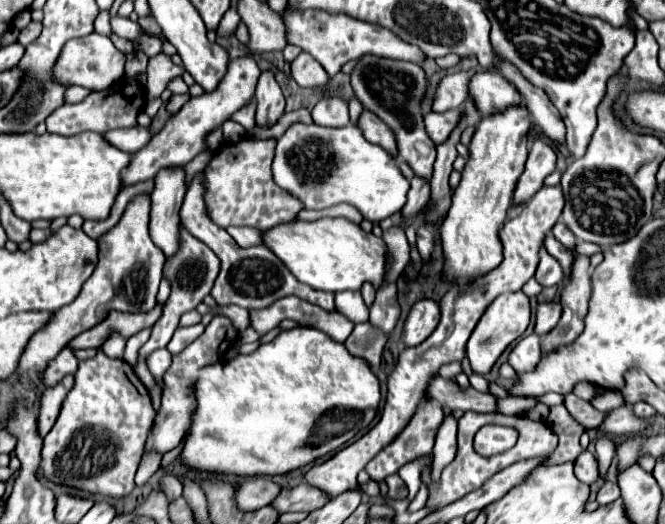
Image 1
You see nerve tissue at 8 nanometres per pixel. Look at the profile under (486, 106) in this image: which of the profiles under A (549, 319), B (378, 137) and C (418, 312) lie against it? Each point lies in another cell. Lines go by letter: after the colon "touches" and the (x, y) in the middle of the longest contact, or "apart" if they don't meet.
A: apart
B: apart
C: apart

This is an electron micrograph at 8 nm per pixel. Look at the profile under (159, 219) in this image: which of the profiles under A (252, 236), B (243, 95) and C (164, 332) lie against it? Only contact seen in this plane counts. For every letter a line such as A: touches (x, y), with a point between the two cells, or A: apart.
A: apart
B: touches (166, 167)
C: touches (178, 243)

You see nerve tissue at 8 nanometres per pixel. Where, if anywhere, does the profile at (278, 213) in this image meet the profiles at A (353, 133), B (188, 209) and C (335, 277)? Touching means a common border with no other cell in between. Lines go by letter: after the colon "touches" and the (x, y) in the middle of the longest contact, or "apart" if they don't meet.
A: touches (277, 183)
B: touches (206, 207)
C: touches (279, 224)

